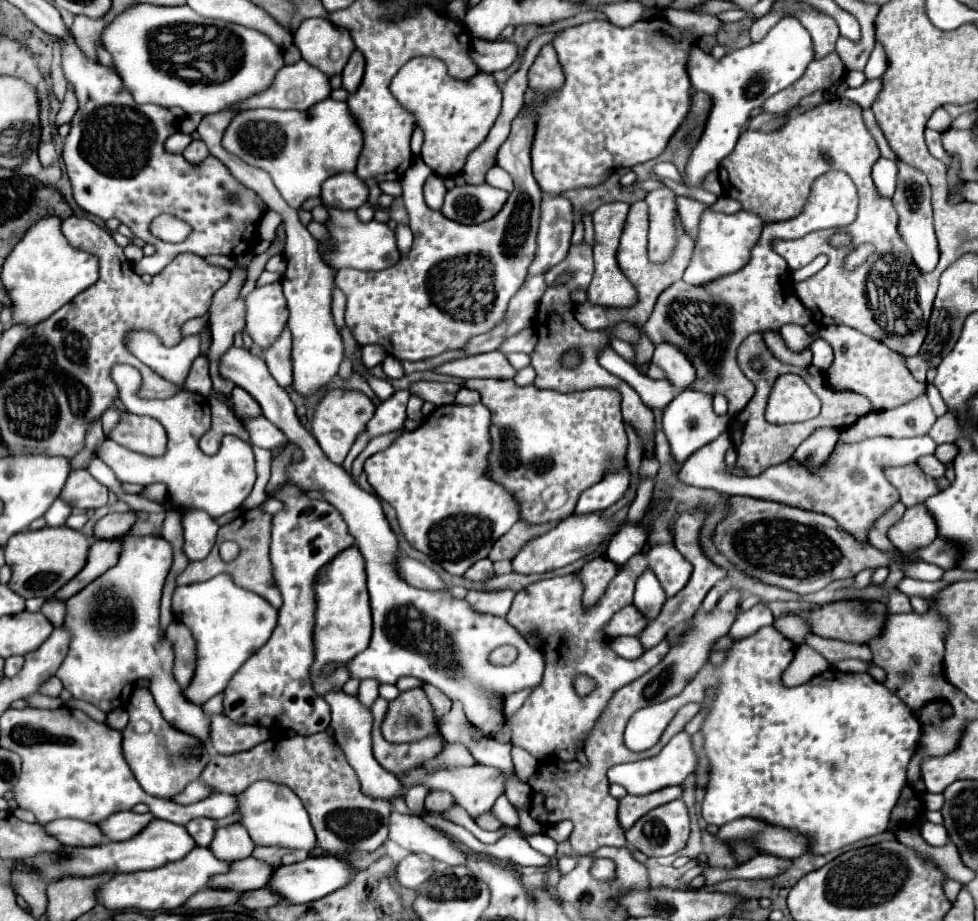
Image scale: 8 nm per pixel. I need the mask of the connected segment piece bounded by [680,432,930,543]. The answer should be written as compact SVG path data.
M725 432L706 447L698 449L680 469L680 479L686 485L714 489L726 495L748 495L756 499L768 499L778 501L790 507L798 507L804 511L824 513L850 533L858 543L868 543L868 531L870 527L894 505L900 501L898 489L886 481L882 467L886 465L906 465L916 461L922 453L918 449L918 439L930 439L926 437L912 437L912 439L894 439L894 437L868 437L858 443L842 443L836 445L834 451L816 467L816 471L810 471L804 463L788 459L784 463L768 467L758 477L738 477L732 475L726 467L725 452L733 447L729 433Z

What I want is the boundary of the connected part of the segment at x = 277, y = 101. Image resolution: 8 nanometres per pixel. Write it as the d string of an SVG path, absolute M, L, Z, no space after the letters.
M298 61L294 65L284 65L272 85L252 97L248 97L246 101L240 101L240 103L234 103L232 107L228 107L226 111L242 111L242 109L256 109L256 107L272 107L272 109L296 109L296 111L306 111L308 107L316 105L318 101L326 99L330 95L330 85L328 85L328 77L314 69L312 65L308 65L306 61Z

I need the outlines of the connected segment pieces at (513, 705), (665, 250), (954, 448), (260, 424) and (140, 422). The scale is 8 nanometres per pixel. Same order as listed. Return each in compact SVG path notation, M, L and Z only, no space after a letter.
M522 689L518 693L512 693L506 697L506 709L504 709L505 718L510 718L510 715L522 707L522 703L526 701L526 697L532 693L532 689Z
M668 187L650 191L644 197L650 209L648 249L650 249L650 259L654 263L666 261L674 249L674 213L676 213L674 197L676 195Z
M942 443L942 445L936 447L934 455L936 455L940 461L944 461L944 463L952 463L954 457L958 455L958 445L956 445L956 443Z
M248 417L244 421L244 427L250 433L250 443L262 449L272 449L280 443L286 443L286 437L280 429L276 429L266 417Z
M128 411L120 413L120 421L108 431L108 439L122 447L128 447L146 455L162 455L166 449L166 431L158 421L146 415L134 415Z

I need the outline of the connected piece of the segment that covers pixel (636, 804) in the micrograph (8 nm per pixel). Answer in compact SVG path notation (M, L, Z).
M664 787L660 791L644 795L644 797L626 795L624 799L620 799L618 823L620 823L620 827L624 831L628 831L642 815L646 815L652 809L656 809L658 805L664 805L664 803L670 803L670 801L678 799L680 795L682 795L682 787Z

